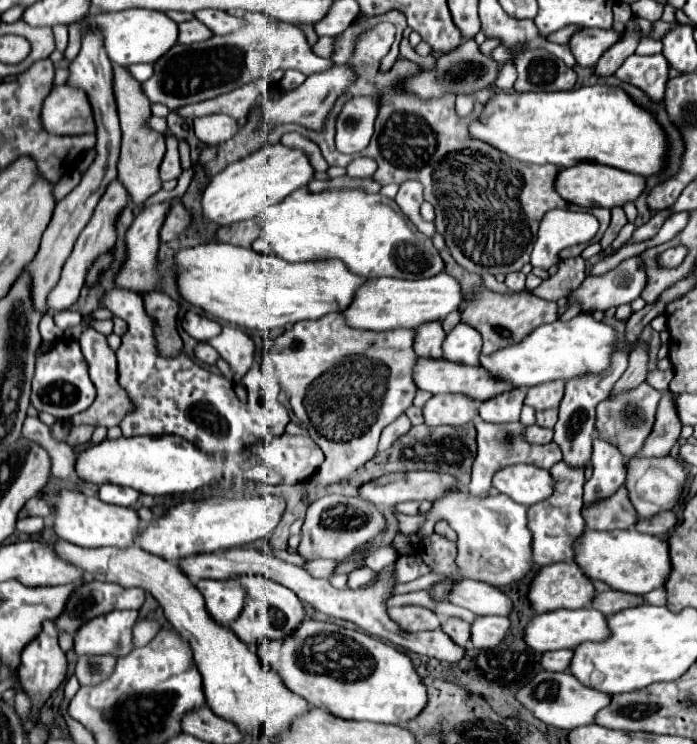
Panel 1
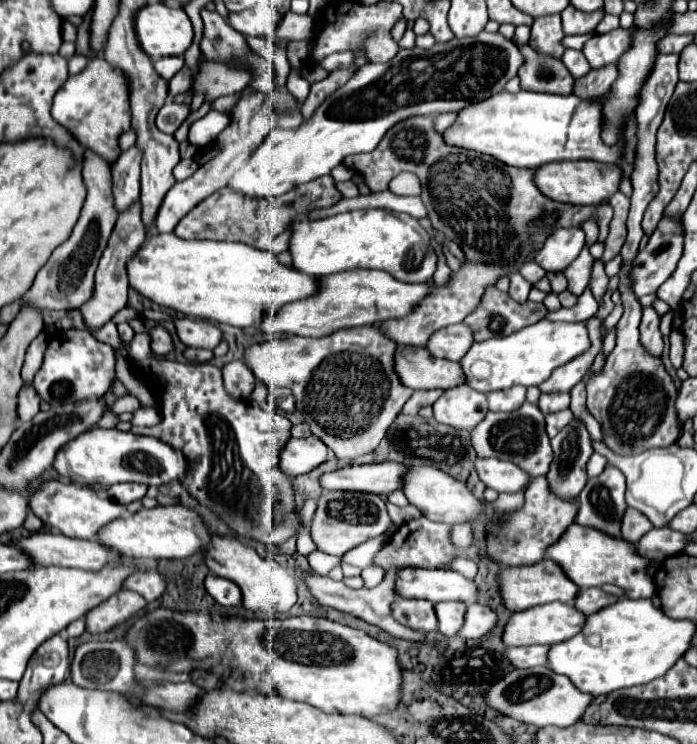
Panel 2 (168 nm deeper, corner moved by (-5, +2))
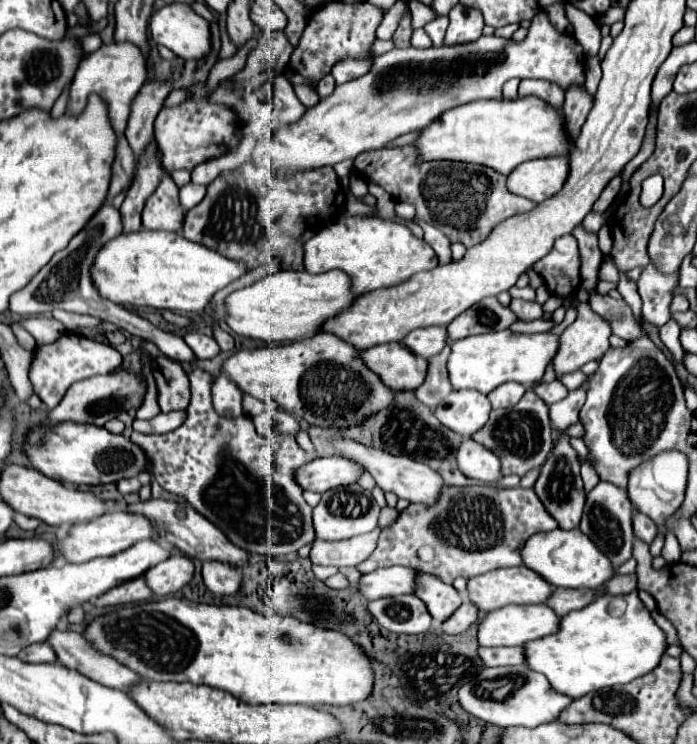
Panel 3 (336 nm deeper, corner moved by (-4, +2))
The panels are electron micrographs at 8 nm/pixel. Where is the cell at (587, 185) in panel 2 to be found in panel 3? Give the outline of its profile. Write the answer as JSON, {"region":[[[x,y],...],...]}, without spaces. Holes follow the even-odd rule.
{"region":[[[558,155],[524,161],[522,165],[518,165],[518,169],[514,169],[514,173],[508,175],[506,187],[510,187],[510,193],[514,195],[540,203],[556,195],[562,189],[566,177],[568,177],[568,157]]]}

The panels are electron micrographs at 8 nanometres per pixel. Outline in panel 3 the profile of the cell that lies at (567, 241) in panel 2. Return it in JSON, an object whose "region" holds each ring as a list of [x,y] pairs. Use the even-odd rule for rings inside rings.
{"region":[[[572,235],[560,237],[552,251],[534,263],[534,271],[544,279],[554,297],[566,299],[580,285],[580,253]]]}

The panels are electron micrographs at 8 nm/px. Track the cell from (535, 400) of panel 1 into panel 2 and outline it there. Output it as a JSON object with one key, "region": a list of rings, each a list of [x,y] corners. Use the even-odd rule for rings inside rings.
{"region":[[[589,319],[587,327],[589,327],[589,337],[591,337],[591,349],[579,357],[575,357],[575,361],[571,361],[571,365],[563,365],[559,369],[555,369],[555,373],[543,381],[539,385],[541,393],[567,393],[571,391],[579,381],[583,381],[583,377],[587,375],[591,361],[595,359],[595,355],[601,351],[601,333],[599,333],[599,319]]]}

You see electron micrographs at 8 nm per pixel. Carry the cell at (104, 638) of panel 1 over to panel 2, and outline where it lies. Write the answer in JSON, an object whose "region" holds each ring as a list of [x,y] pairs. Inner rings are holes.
{"region":[[[119,591],[85,615],[87,631],[93,635],[109,633],[111,629],[119,627],[127,619],[135,617],[145,607],[147,607],[147,601],[141,595],[133,591]]]}

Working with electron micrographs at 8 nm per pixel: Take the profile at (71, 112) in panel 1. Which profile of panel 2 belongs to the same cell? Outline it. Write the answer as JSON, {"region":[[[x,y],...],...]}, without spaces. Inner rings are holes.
{"region":[[[91,59],[89,65],[79,73],[69,77],[53,99],[53,119],[69,129],[87,149],[99,153],[109,163],[119,157],[119,135],[129,131],[131,113],[127,105],[127,81],[123,73],[117,73],[103,59]]]}

